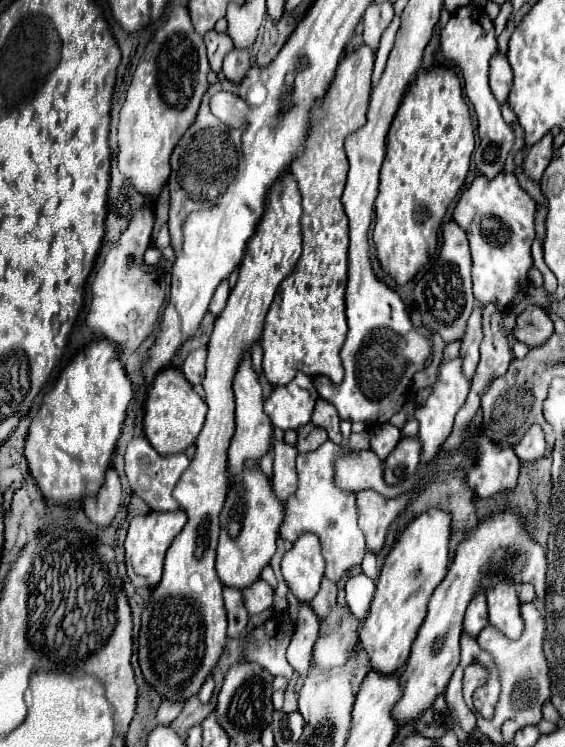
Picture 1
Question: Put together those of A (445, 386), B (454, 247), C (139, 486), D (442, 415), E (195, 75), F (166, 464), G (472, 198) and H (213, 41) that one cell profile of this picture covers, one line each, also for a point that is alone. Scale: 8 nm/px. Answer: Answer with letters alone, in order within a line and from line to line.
A D
B
C F
E
G
H

